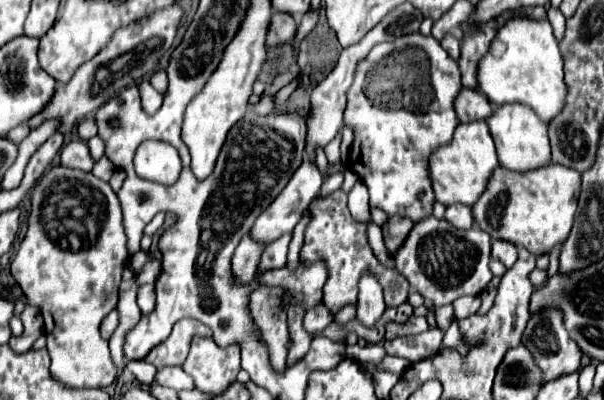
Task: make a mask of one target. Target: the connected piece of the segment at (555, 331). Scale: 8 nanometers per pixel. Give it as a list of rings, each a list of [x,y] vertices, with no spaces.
[[[543,310],[539,314],[533,314],[531,320],[527,322],[527,328],[523,332],[523,346],[527,346],[527,350],[535,356],[535,364],[539,364],[539,370],[543,372],[543,384],[555,380],[555,376],[563,376],[563,372],[577,372],[581,366],[581,358],[583,352],[577,348],[577,344],[567,336],[561,314],[559,312],[551,312],[551,310]]]

